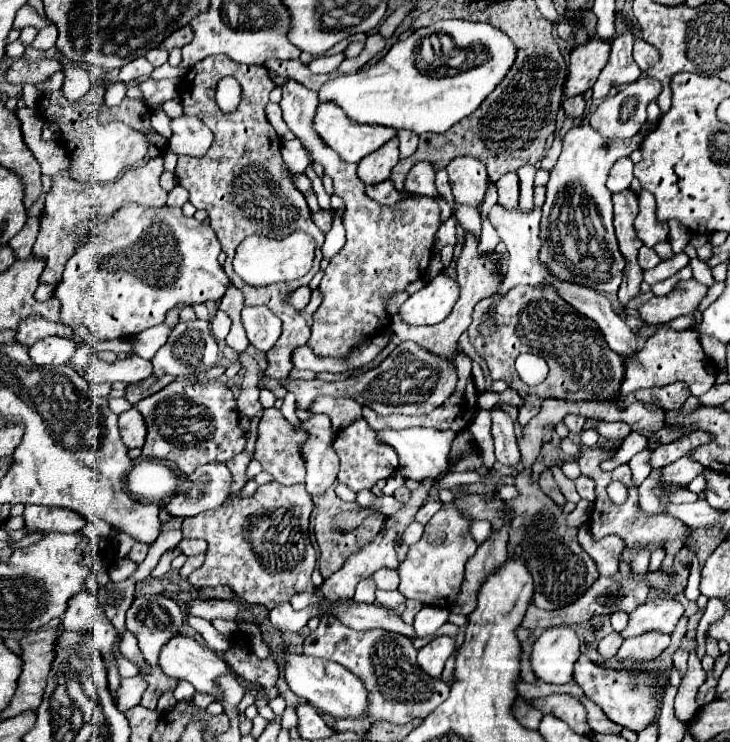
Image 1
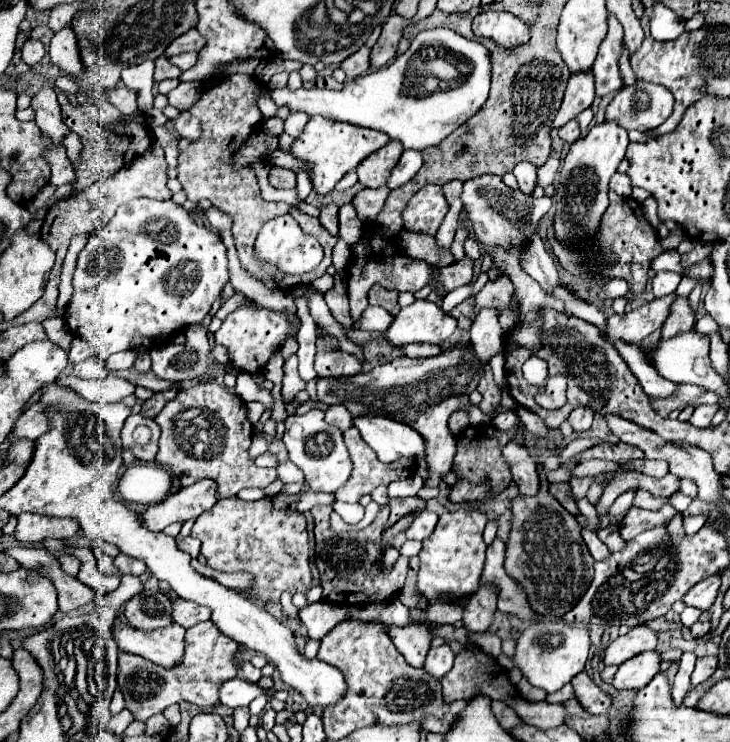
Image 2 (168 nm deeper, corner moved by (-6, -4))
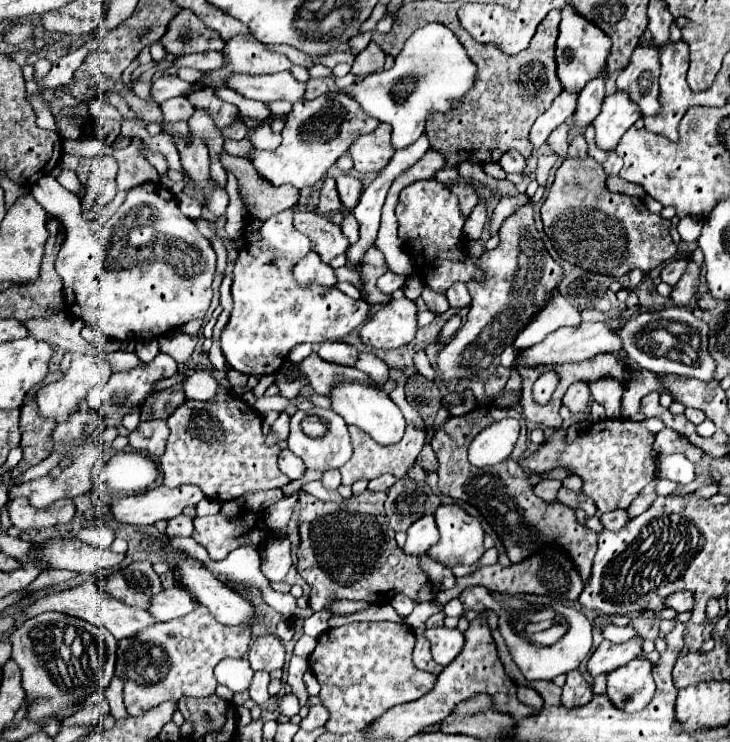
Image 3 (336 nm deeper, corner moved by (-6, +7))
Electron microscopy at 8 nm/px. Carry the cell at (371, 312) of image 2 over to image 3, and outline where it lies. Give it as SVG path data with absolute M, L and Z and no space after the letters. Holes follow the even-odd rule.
M284 210L272 216L270 220L266 220L260 230L260 240L240 250L236 266L234 266L234 282L232 282L234 308L232 308L228 324L222 330L220 348L226 362L234 370L248 376L276 374L296 344L302 344L302 342L318 344L328 340L330 342L340 340L348 336L354 328L362 326L368 318L370 304L366 300L352 300L346 294L342 294L336 286L320 286L316 282L302 286L294 278L292 268L310 252L310 238L294 228L292 216L294 216L292 210Z

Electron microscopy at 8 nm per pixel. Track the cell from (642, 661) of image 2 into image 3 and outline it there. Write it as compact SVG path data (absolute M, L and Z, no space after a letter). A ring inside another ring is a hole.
M634 658L630 664L610 672L606 678L606 696L624 712L642 710L654 696L652 664L644 658Z

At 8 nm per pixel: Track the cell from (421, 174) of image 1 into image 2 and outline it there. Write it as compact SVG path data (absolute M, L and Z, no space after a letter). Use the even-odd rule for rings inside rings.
M424 185L404 211L404 229L414 233L436 235L442 219L448 213L448 203L440 185Z

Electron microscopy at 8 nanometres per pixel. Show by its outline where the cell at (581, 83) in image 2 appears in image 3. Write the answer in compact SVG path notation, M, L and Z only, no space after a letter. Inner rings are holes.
M562 92L554 100L554 104L530 128L530 142L534 148L540 148L546 142L546 138L574 114L574 104L576 96L570 96L568 92Z

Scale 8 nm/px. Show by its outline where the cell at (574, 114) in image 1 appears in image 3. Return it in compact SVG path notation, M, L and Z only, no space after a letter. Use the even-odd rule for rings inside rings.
M568 124L558 126L558 128L550 134L548 146L552 148L554 154L558 154L562 160L566 160L566 150L568 150Z

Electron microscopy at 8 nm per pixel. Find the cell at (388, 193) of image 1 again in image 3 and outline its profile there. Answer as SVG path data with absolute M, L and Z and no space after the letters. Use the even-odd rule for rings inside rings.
M336 174L336 190L338 190L342 206L346 210L354 210L354 206L358 204L360 192L362 192L360 180L354 176L348 176L348 174Z

